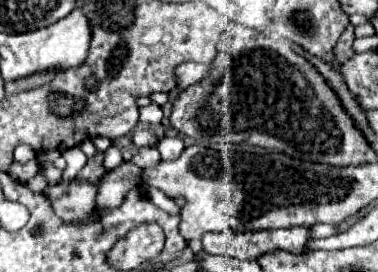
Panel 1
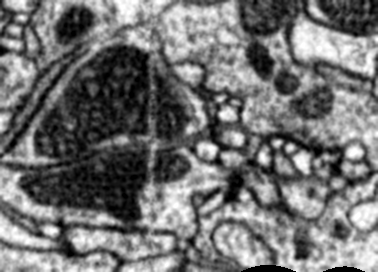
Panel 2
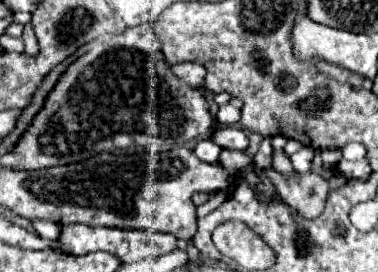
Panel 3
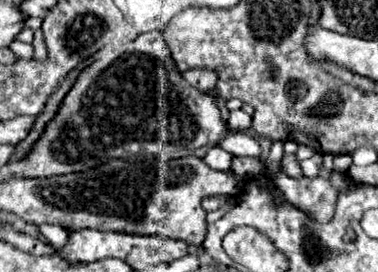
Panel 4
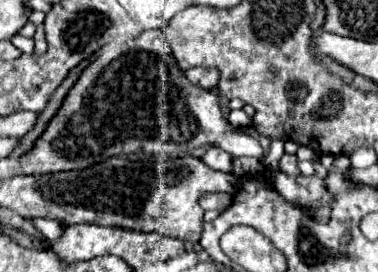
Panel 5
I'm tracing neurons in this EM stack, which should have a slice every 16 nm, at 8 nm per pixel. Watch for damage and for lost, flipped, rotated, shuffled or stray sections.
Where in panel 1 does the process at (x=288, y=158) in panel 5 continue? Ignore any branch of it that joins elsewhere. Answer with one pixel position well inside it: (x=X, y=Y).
(x=92, y=172)

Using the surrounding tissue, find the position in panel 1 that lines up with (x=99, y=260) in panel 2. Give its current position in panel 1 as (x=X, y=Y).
(x=278, y=260)

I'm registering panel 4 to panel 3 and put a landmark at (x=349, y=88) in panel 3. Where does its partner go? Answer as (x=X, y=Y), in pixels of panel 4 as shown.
(x=359, y=94)

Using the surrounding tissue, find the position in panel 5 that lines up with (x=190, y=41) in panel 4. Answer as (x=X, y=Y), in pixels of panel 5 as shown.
(x=192, y=40)

